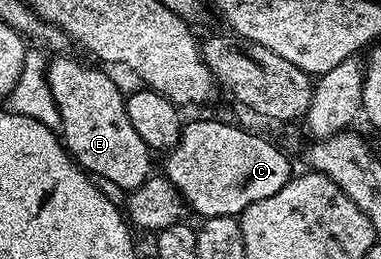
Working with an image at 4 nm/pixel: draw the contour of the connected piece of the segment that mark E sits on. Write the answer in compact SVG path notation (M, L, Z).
M58 55L46 66L46 78L52 87L52 99L60 107L61 140L69 154L95 178L112 179L116 187L129 191L140 187L152 176L152 151L140 139L128 119L126 97L118 85L97 64L85 65L71 55Z

